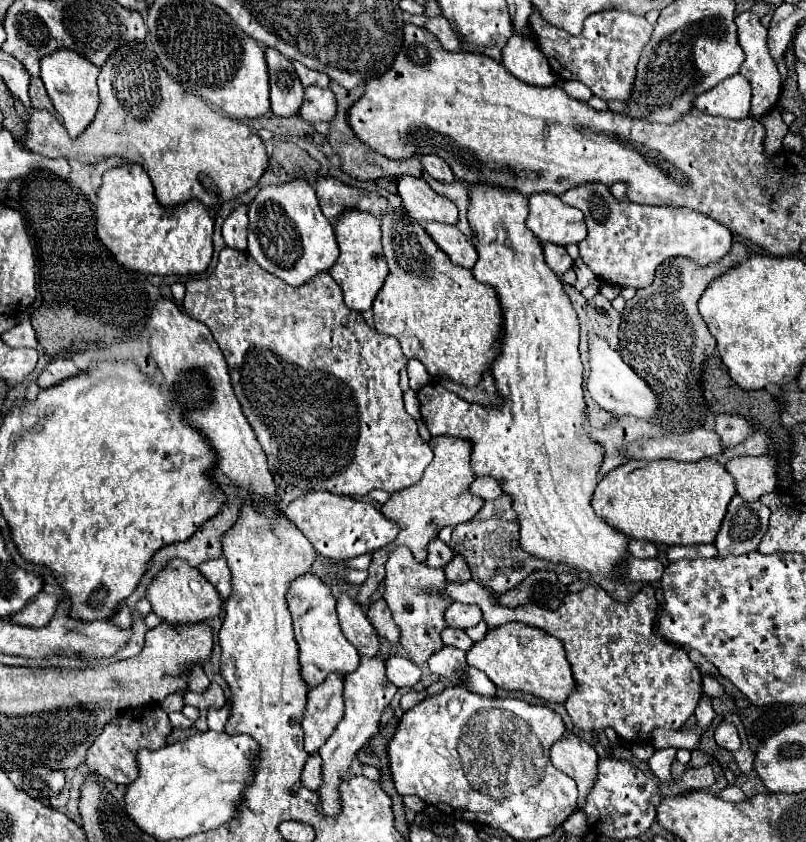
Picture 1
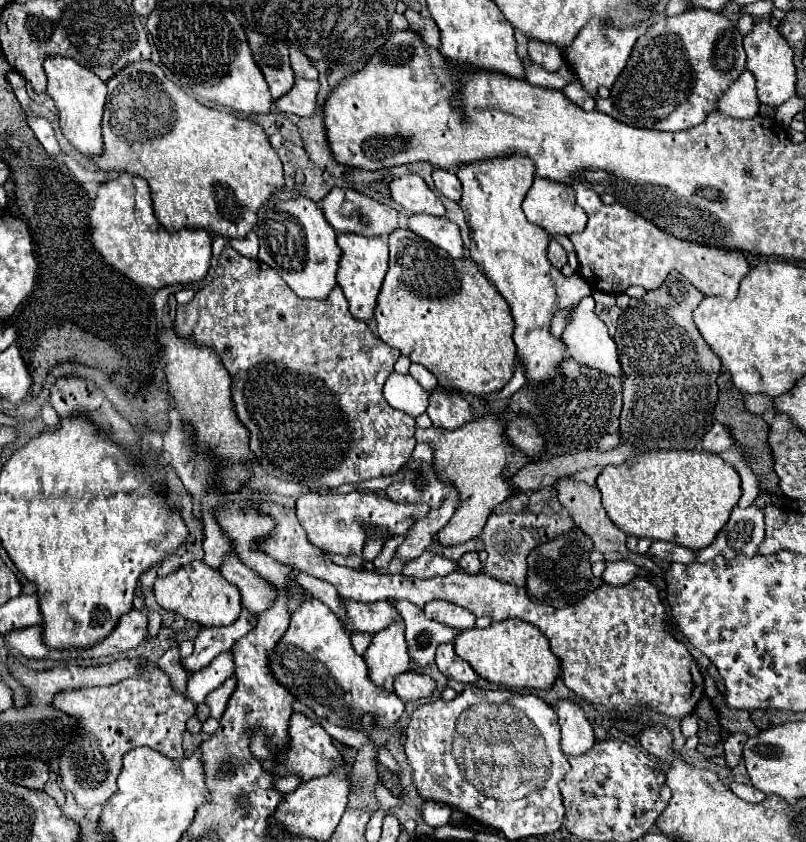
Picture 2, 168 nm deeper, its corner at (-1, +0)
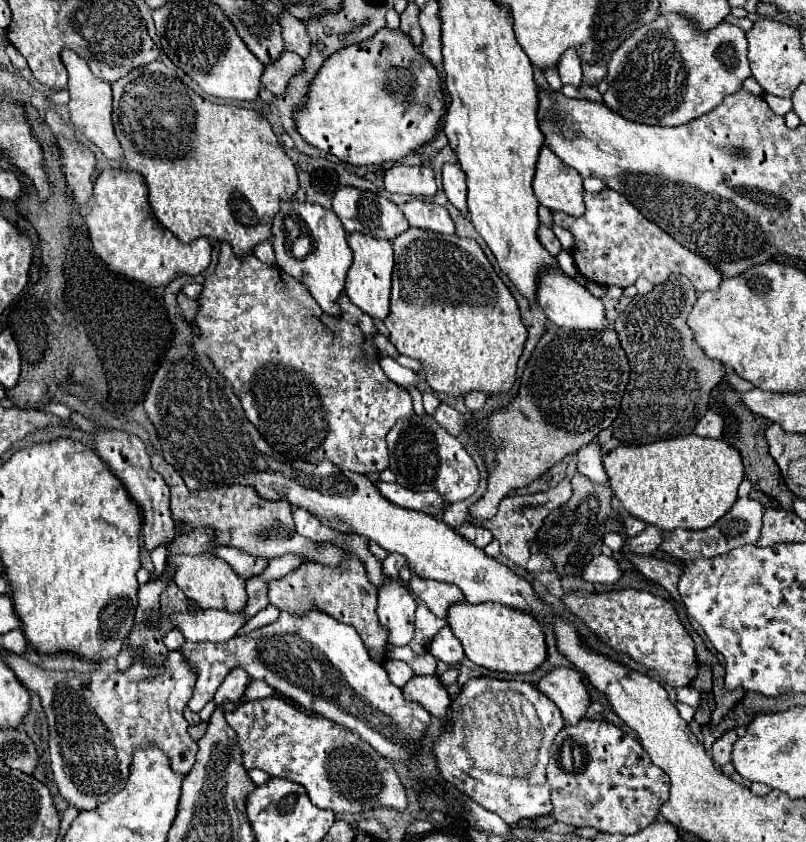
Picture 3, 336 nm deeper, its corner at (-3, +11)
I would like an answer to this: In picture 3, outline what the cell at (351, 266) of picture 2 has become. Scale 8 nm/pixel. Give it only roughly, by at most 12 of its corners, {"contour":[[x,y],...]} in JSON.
{"contour":[[348,234],[354,252],[346,294],[384,320],[392,242]]}

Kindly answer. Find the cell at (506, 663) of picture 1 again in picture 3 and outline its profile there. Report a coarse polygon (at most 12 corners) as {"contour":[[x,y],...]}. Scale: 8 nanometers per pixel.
{"contour":[[454,604],[466,658],[530,674],[548,658],[538,620],[502,604]]}

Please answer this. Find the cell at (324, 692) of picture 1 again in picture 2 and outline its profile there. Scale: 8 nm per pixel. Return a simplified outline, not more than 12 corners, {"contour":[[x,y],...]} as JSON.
{"contour":[[302,713],[288,721],[288,747],[270,751],[256,731],[250,751],[264,769],[302,783],[328,775],[342,753]]}

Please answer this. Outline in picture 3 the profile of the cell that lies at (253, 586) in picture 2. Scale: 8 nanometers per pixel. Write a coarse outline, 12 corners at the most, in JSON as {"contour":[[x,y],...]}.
{"contour":[[304,562],[268,582],[268,600],[296,614],[312,604],[354,626],[383,663],[388,632],[362,562]]}

